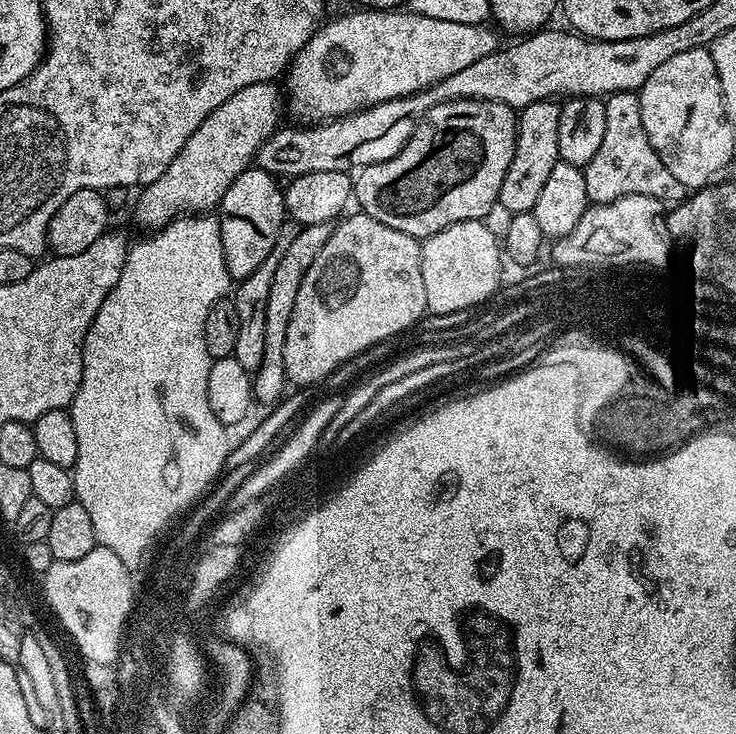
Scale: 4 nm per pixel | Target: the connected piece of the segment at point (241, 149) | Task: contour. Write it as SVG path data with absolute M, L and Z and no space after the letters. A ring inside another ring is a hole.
M272 82L246 86L226 98L214 114L206 114L206 122L186 138L186 146L178 150L162 178L143 185L141 192L144 193L136 200L136 220L148 228L144 230L159 230L179 216L208 214L219 205L226 190L230 190L230 182L250 167L262 142L266 142L281 123L282 92L276 86Z

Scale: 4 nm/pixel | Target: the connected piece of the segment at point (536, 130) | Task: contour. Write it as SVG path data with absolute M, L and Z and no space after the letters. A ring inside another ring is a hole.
M555 99L539 100L519 109L514 158L510 158L510 170L506 170L506 178L502 178L502 190L498 190L498 201L514 214L532 210L554 166L561 163L558 150L559 121L560 104Z

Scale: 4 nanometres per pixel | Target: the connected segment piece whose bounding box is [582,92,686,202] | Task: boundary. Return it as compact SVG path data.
M616 92L604 100L606 110L606 134L598 154L590 158L582 171L586 178L586 194L589 201L605 202L622 198L624 195L654 196L663 202L680 202L685 199L686 189L658 158L646 130L642 126L642 106L636 92Z

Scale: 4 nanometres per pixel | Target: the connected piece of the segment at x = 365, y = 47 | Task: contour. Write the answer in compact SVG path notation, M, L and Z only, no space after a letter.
M359 10L348 12L337 20L321 23L307 42L300 47L286 69L286 108L300 122L323 122L337 116L361 112L371 104L381 104L399 96L409 96L424 88L458 74L470 62L478 62L486 54L496 51L498 41L488 26L442 22L442 18L426 18L411 10Z

